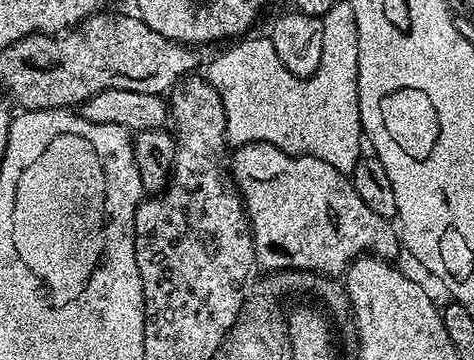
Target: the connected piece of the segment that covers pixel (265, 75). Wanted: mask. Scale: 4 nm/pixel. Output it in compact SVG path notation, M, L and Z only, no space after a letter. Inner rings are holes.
M269 36L249 37L242 39L247 41L239 40L234 43L239 45L224 50L204 69L205 80L214 90L226 116L227 138L231 142L234 141L235 146L246 145L249 141L263 141L275 145L285 153L324 159L324 163L332 163L337 169L353 170L360 161L358 144L363 144L364 141L360 109L350 109L350 105L334 101L326 85L318 85L318 81L309 81L290 73L279 59Z

